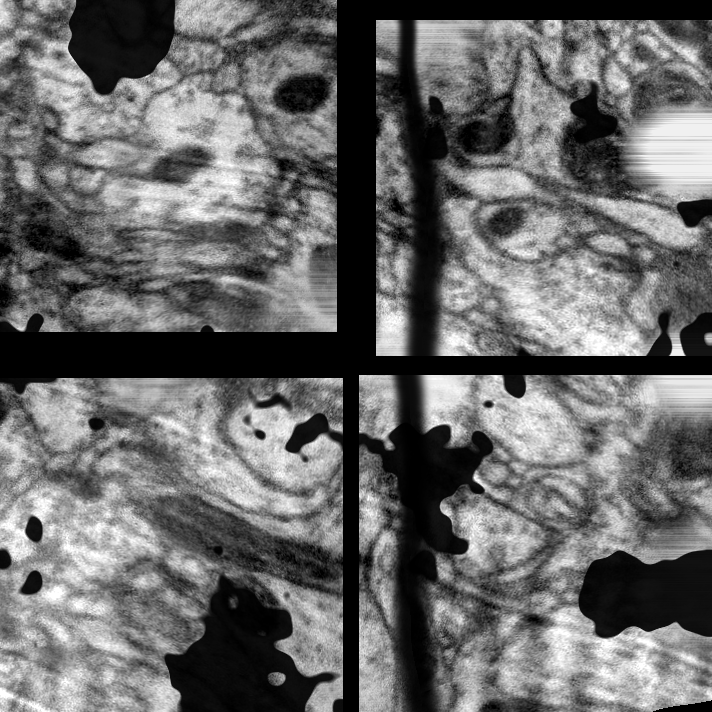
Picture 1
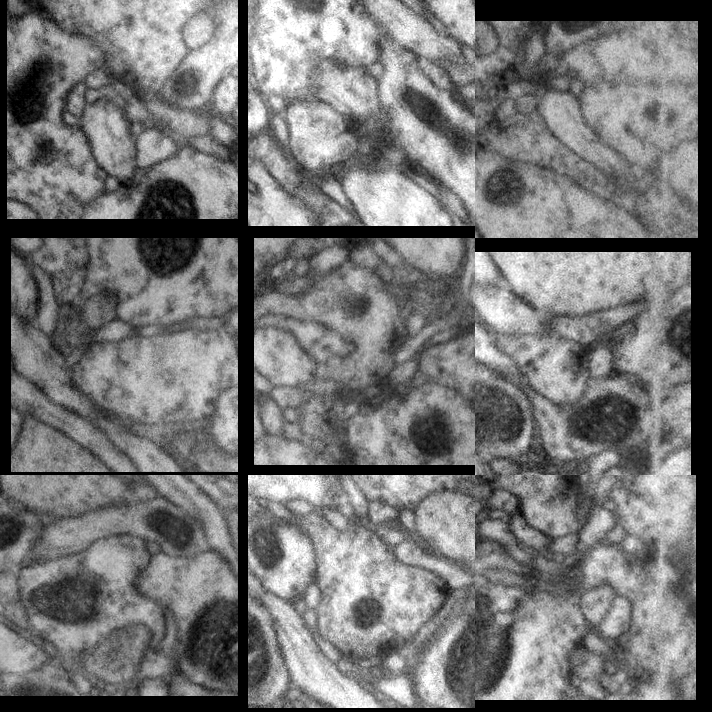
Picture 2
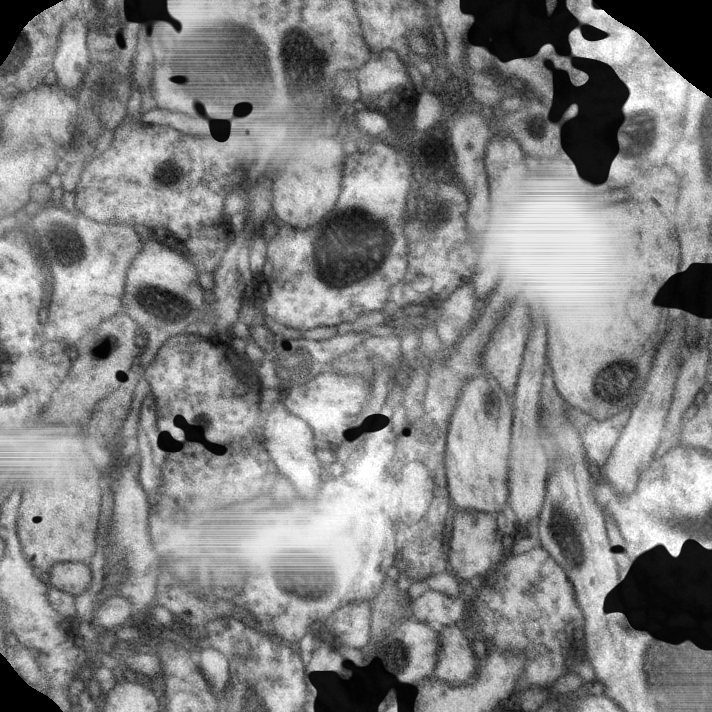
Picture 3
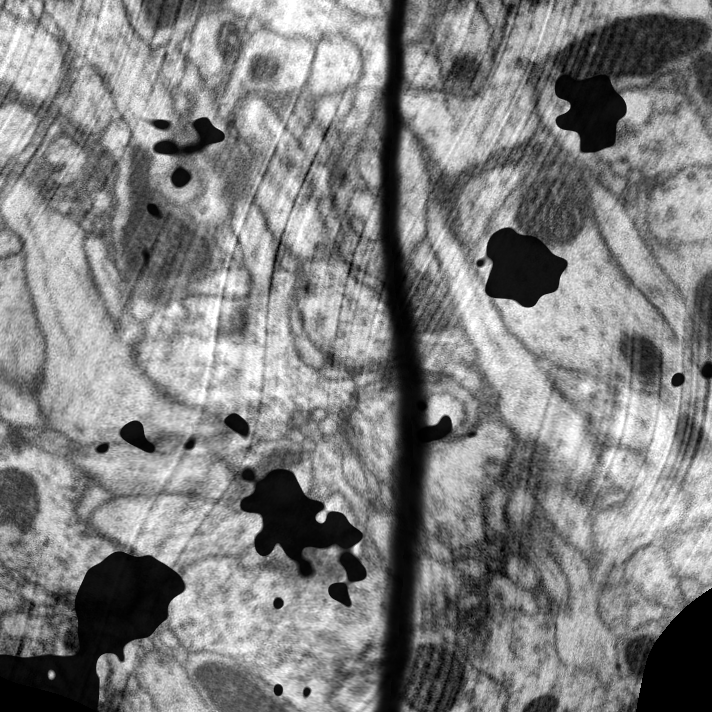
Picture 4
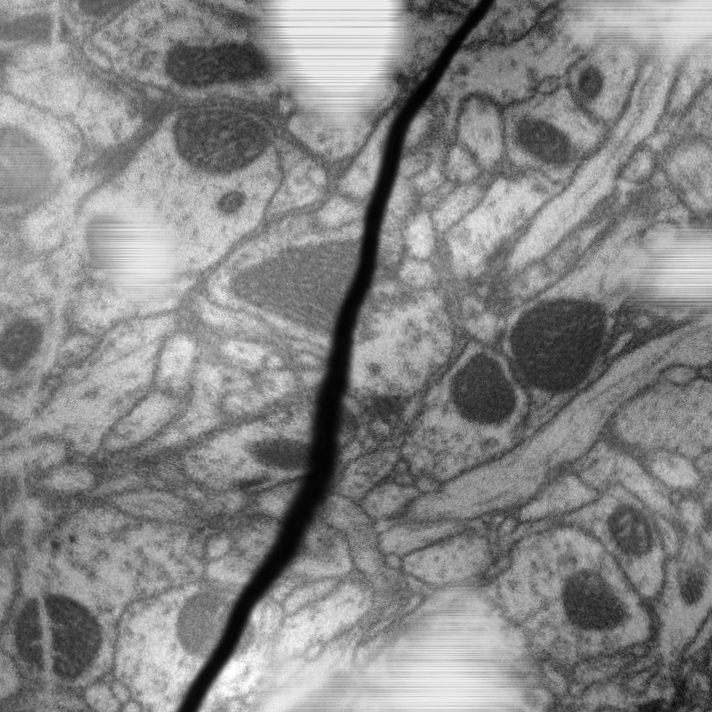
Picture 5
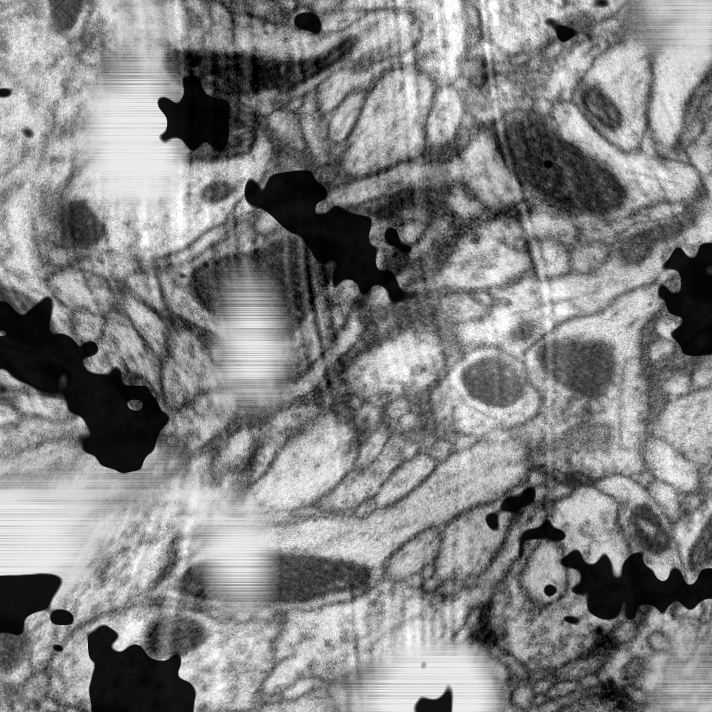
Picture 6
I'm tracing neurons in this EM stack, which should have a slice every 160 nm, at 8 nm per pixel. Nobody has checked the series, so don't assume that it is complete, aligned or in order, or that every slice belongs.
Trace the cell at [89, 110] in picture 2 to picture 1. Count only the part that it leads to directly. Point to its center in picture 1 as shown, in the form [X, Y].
[112, 152]

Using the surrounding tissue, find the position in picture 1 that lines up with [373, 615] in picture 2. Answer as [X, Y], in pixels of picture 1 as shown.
[617, 309]

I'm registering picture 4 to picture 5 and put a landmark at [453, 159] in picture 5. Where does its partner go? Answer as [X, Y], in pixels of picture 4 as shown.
[342, 130]

